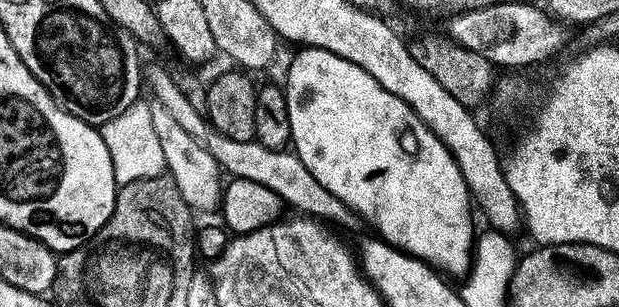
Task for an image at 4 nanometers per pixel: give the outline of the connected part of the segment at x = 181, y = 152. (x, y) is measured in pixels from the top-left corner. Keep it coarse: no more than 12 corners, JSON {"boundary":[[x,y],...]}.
{"boundary":[[163,105],[153,127],[167,173],[196,214],[222,206],[216,159]]}

